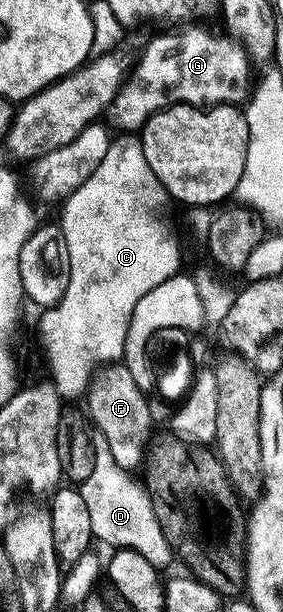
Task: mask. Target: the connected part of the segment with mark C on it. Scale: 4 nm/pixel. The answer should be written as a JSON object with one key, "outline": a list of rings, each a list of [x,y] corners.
{"outline":[[[111,143],[108,154],[104,156],[104,162],[95,170],[91,179],[85,180],[81,186],[76,189],[65,201],[62,212],[62,220],[60,219],[60,227],[64,242],[68,242],[68,256],[70,258],[70,281],[68,282],[68,290],[62,295],[62,300],[56,306],[50,306],[45,309],[46,312],[42,316],[42,321],[38,324],[38,332],[42,335],[42,348],[46,351],[46,360],[50,363],[50,368],[54,371],[52,383],[58,389],[59,396],[69,398],[69,396],[81,397],[83,393],[89,389],[90,381],[96,371],[96,366],[105,366],[111,362],[122,360],[125,352],[125,335],[128,334],[129,320],[132,318],[132,312],[136,308],[137,302],[144,294],[148,294],[153,287],[160,285],[166,279],[179,275],[178,268],[178,240],[174,237],[174,232],[170,229],[170,224],[166,221],[166,204],[168,205],[168,197],[166,191],[162,189],[162,183],[156,178],[156,174],[152,172],[152,166],[148,164],[148,158],[145,157],[144,150],[139,143],[134,144],[118,144]]]}

